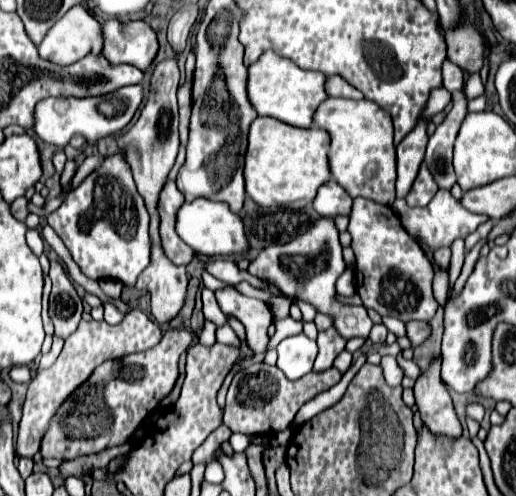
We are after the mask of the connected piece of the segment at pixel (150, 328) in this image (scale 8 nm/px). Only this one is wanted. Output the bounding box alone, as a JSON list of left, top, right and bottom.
[16,309,162,457]

